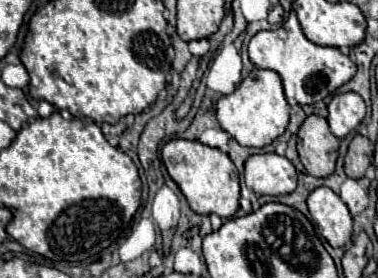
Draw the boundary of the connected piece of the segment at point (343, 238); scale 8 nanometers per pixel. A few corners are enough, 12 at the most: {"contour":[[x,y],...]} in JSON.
{"contour":[[330,187],[314,189],[308,209],[332,247],[352,241],[352,215]]}

